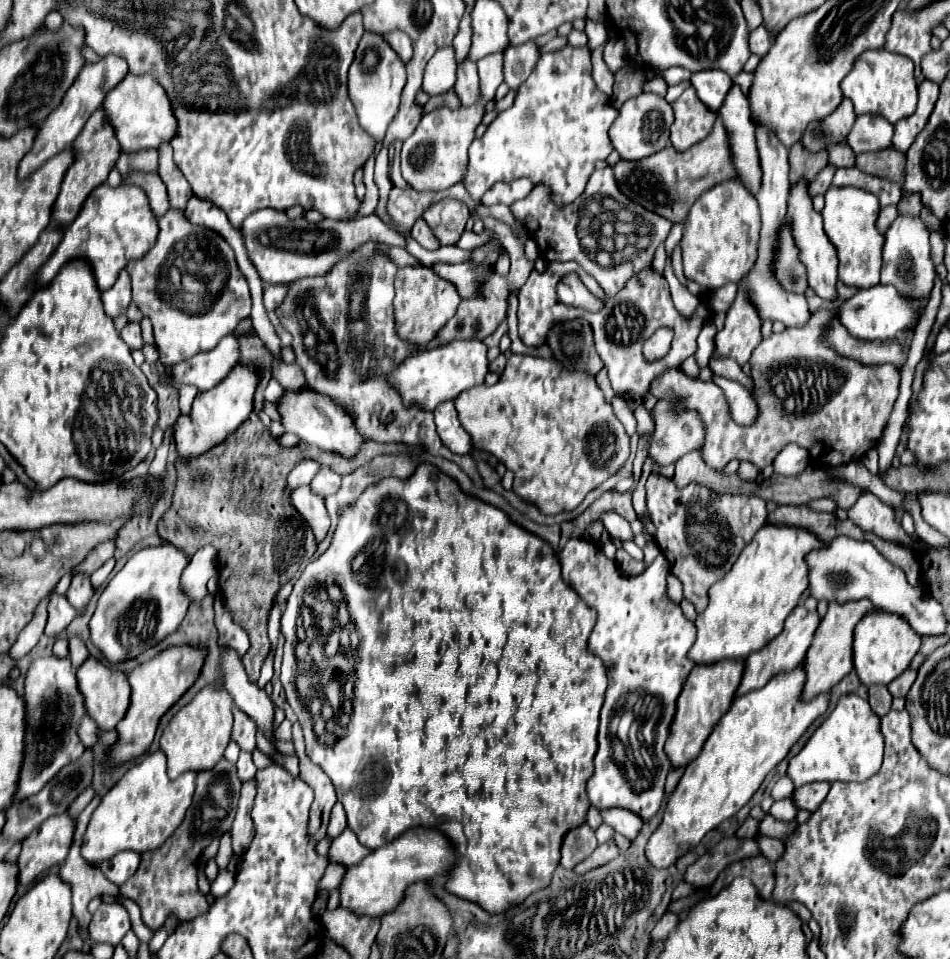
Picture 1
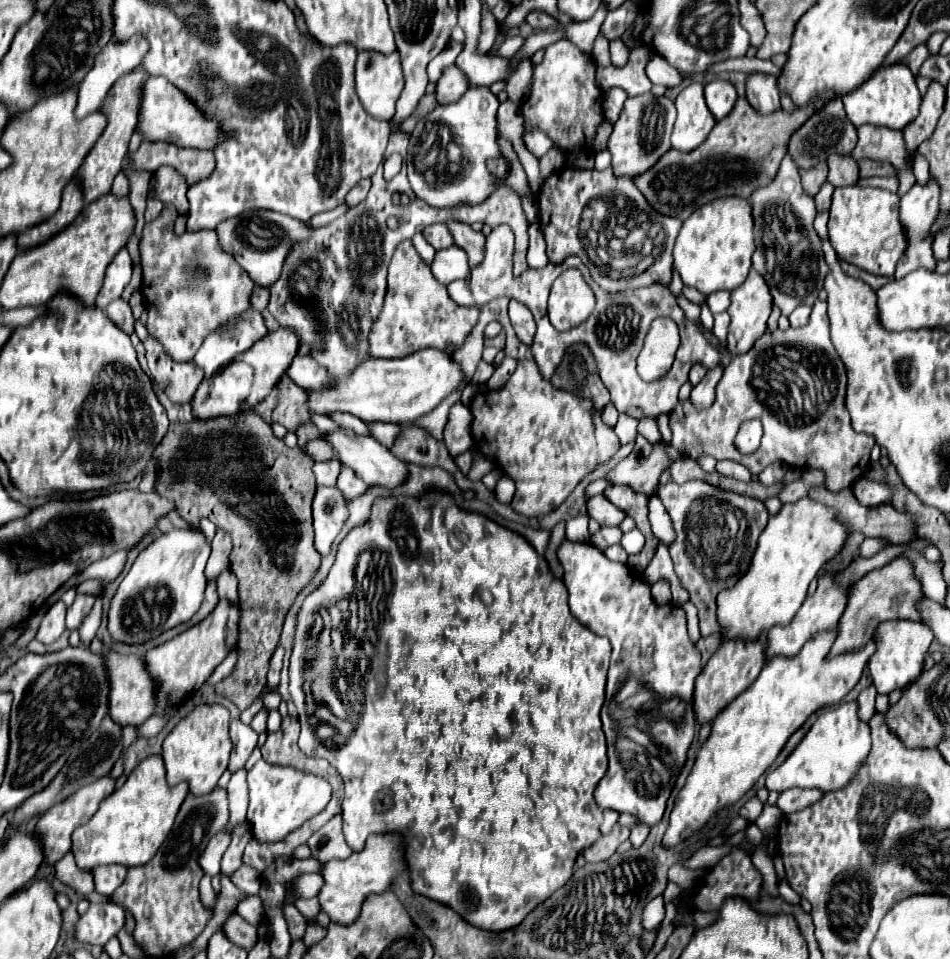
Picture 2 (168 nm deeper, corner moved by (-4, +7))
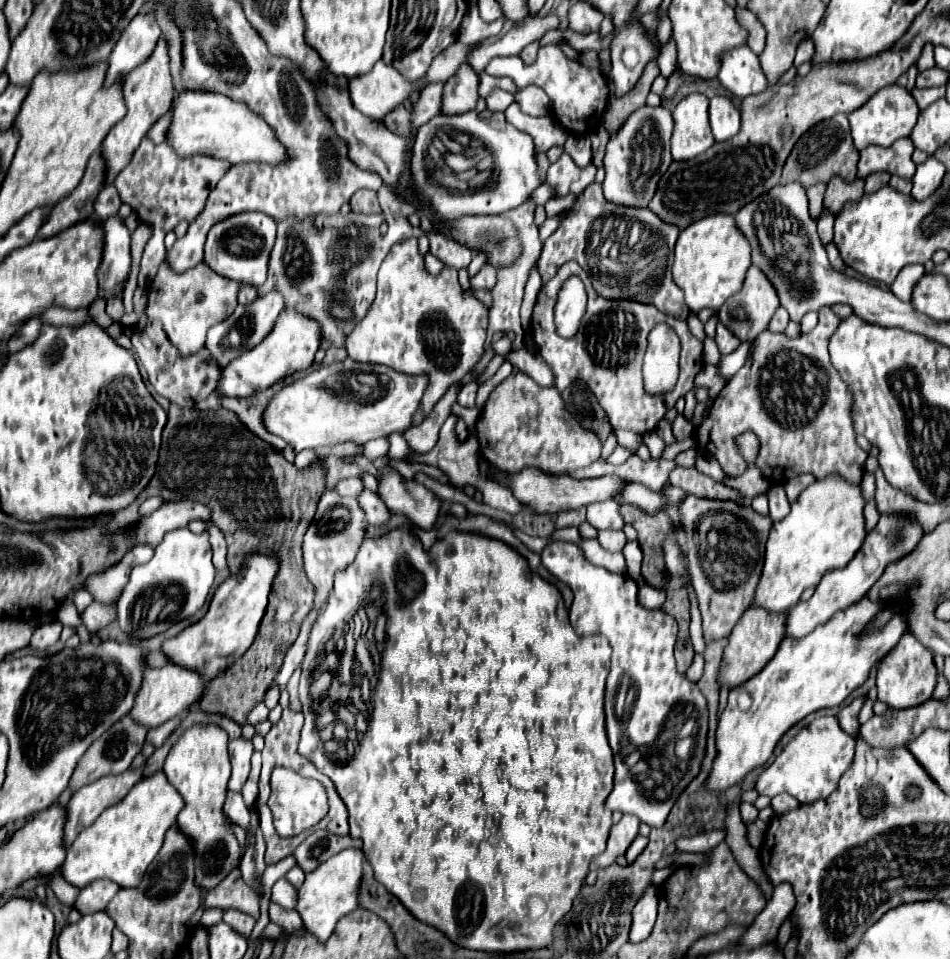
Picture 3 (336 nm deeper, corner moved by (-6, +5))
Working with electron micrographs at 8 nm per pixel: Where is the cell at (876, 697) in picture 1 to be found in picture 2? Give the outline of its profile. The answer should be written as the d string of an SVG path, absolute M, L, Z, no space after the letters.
M873 684L867 686L867 688L859 694L857 702L859 702L859 716L861 716L861 720L869 722L871 716L875 714L875 698L877 698L877 692L875 692L875 686L873 686Z

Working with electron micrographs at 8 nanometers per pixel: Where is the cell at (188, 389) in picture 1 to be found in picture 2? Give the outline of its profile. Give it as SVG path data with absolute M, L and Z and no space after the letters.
M147 338L145 342L149 372L157 386L177 404L185 404L195 394L199 382L203 380L203 372L191 362L175 362L165 354L159 342Z

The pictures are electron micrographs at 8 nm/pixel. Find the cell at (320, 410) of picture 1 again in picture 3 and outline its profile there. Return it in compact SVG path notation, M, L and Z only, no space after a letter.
M393 470L383 472L379 496L391 512L407 516L423 530L431 530L435 526L435 518L441 510L441 500L437 500L431 490L415 480L401 480Z

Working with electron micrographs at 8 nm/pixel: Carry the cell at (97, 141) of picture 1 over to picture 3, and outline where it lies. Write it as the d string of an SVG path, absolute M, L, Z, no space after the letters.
M165 36L159 38L153 54L145 60L145 64L137 66L137 70L131 70L125 80L123 80L123 96L125 96L125 104L127 104L127 114L121 122L117 122L111 132L107 134L107 138L103 140L103 158L109 164L107 166L107 184L117 176L117 170L121 170L121 166L125 166L125 162L129 162L129 158L133 156L133 150L137 150L141 138L145 138L145 134L149 132L149 128L171 108L175 90L173 90L173 78L169 72L169 40Z

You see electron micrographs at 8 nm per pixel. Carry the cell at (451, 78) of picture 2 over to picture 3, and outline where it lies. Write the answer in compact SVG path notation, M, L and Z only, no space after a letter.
M431 84L421 90L419 100L413 104L411 134L417 134L417 130L423 124L427 124L431 118L441 114L441 92L443 92L443 84Z

